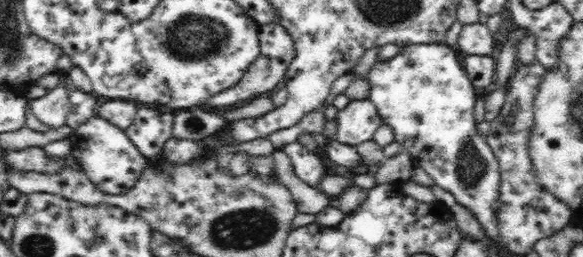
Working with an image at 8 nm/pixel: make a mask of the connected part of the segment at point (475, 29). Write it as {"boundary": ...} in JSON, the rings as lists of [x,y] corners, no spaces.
{"boundary":[[[474,23],[463,25],[454,49],[463,51],[466,54],[495,56],[497,46],[492,35],[493,33],[488,30],[486,24]]]}

